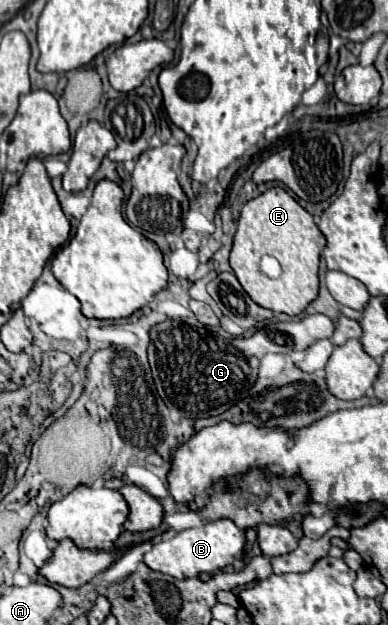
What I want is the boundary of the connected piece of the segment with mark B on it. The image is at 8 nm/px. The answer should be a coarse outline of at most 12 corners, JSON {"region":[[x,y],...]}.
{"region":[[221,518],[177,532],[145,554],[175,578],[243,556],[245,532]]}

